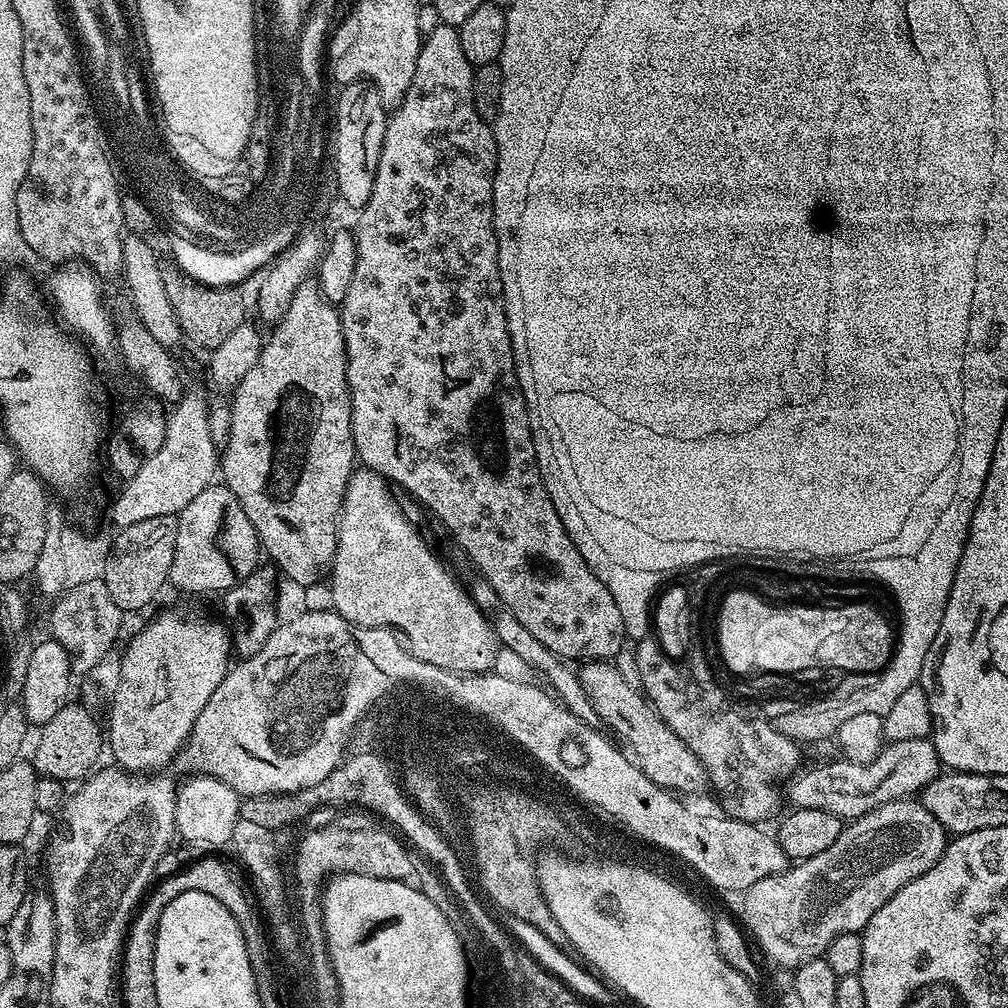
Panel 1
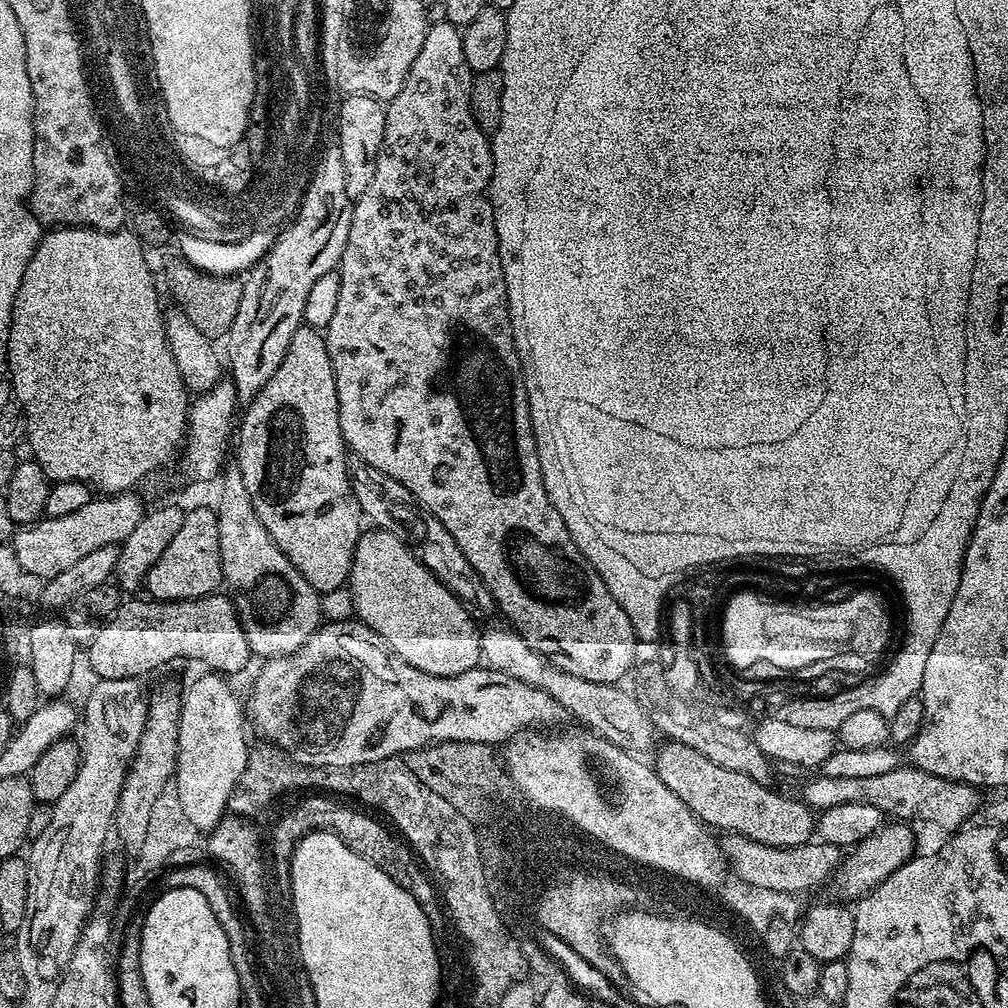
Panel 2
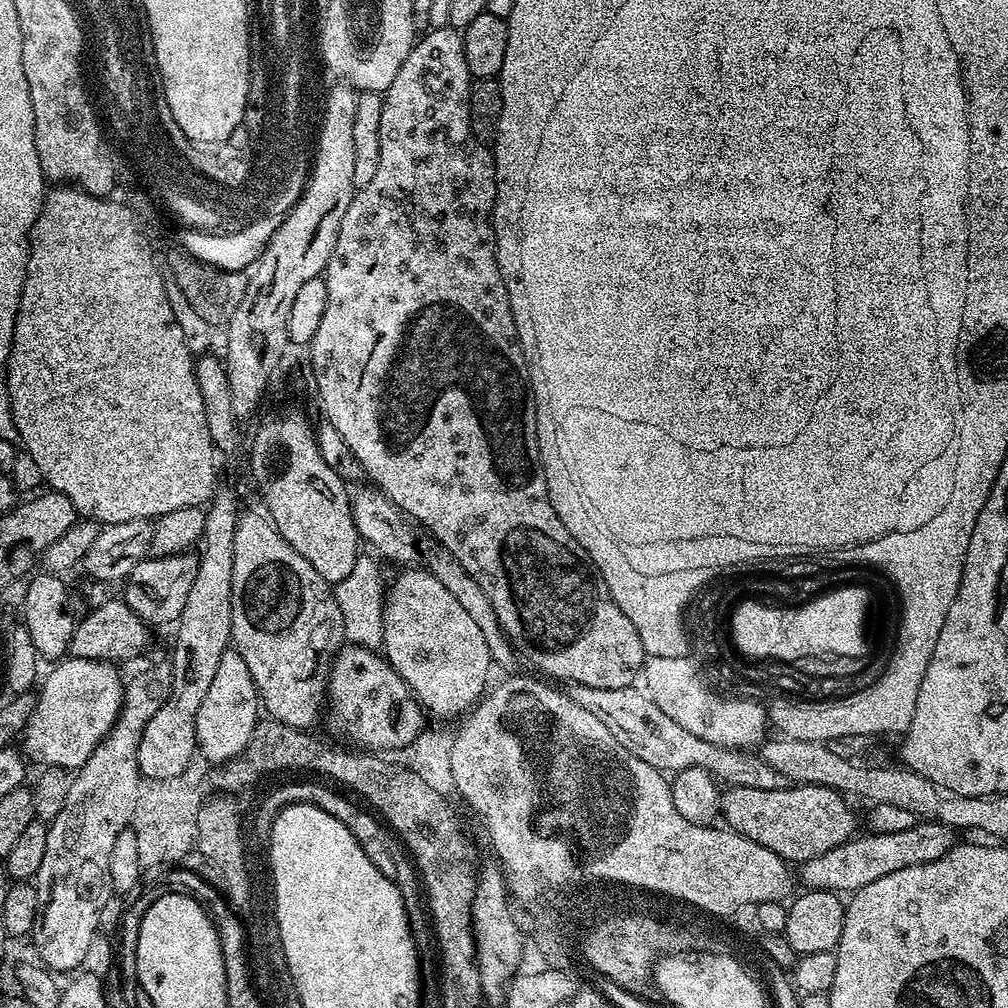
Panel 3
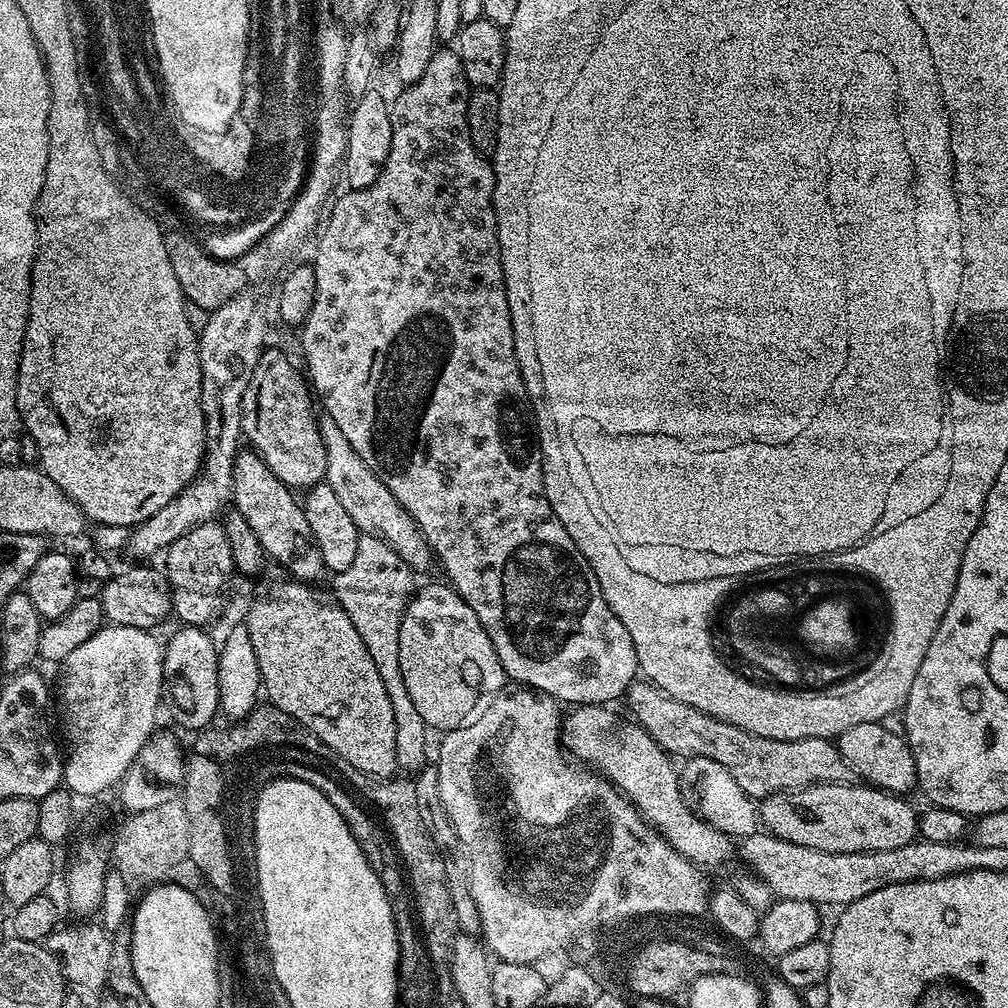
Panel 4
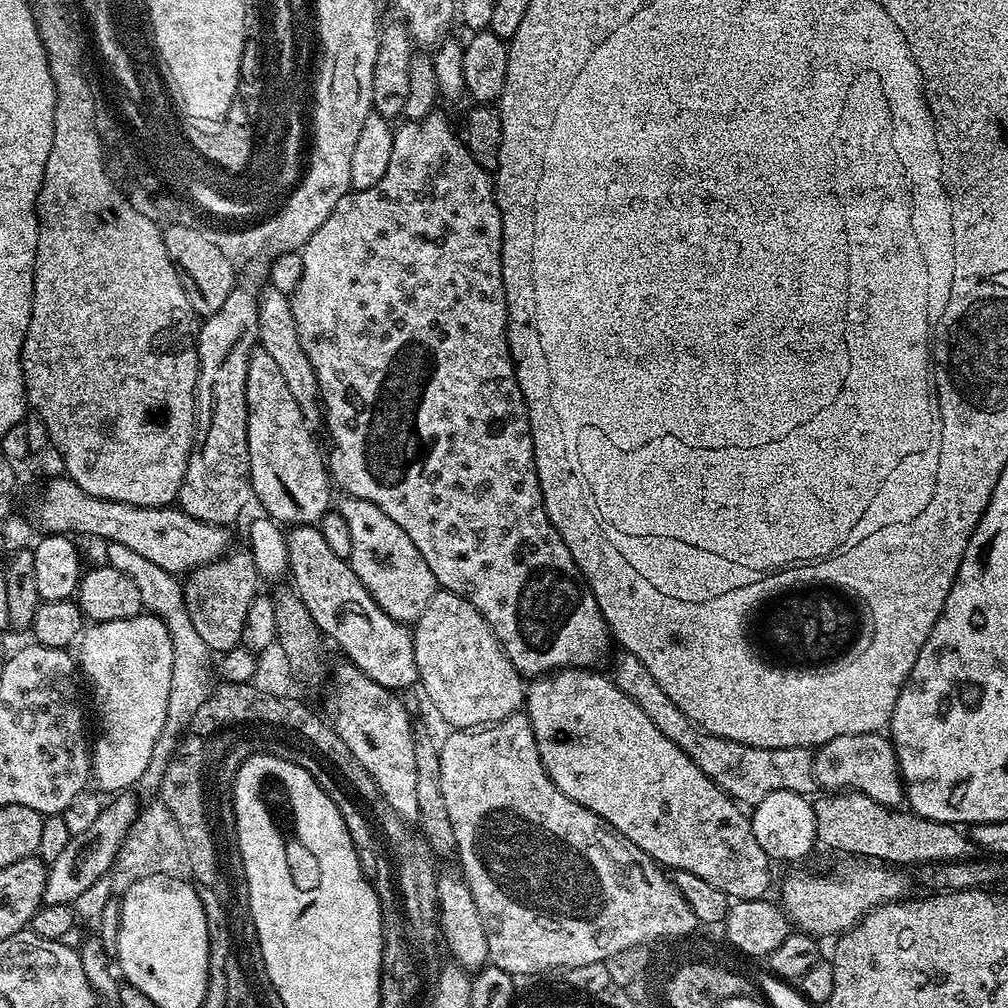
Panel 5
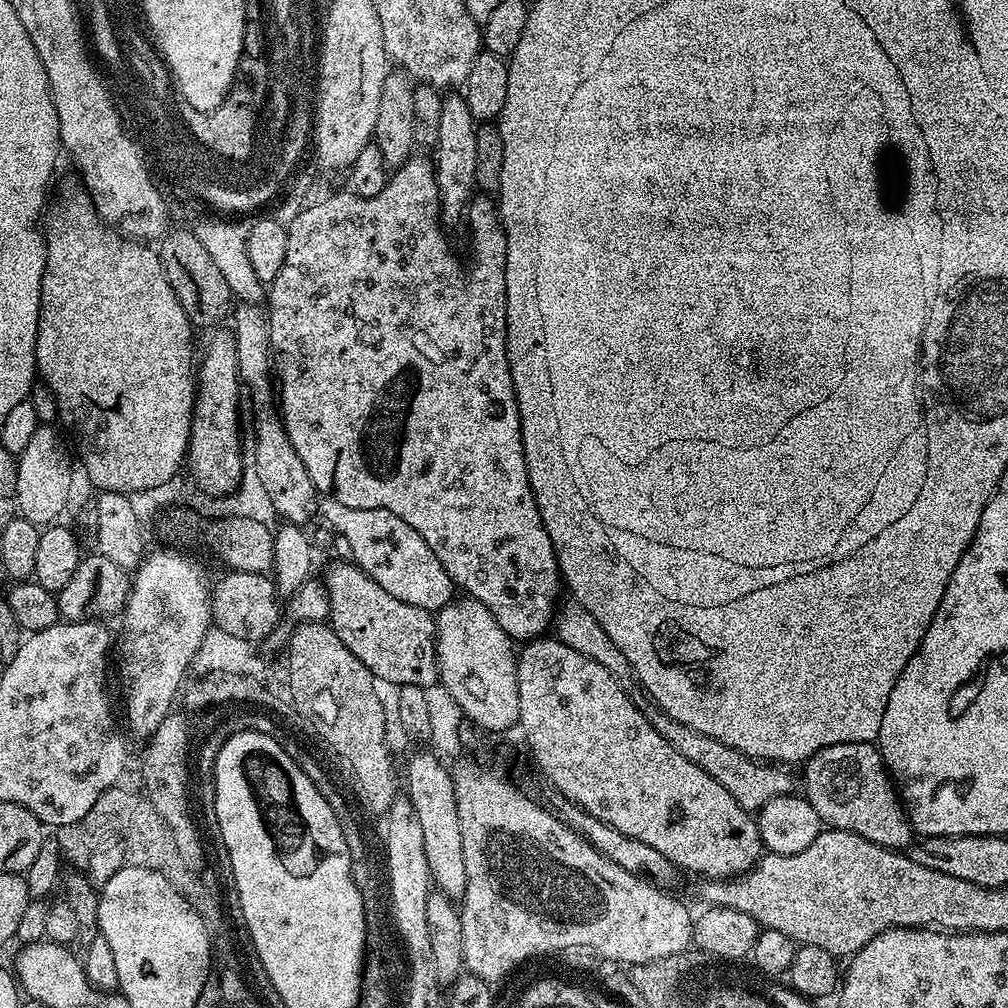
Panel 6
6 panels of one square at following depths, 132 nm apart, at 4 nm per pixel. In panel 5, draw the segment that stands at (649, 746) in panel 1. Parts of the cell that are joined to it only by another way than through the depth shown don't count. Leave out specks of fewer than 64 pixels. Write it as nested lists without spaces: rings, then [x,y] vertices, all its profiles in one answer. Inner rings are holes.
[[[836,790],[831,794],[824,794],[824,797],[820,801],[815,801],[815,810],[817,818],[817,832],[816,839],[821,845],[823,843],[828,848],[837,848],[840,852],[849,852],[849,857],[852,858],[867,858],[872,862],[883,862],[889,866],[904,866],[900,864],[916,864],[915,866],[923,866],[926,864],[942,864],[944,862],[954,862],[955,860],[970,860],[977,855],[978,849],[975,844],[972,843],[972,837],[963,827],[955,824],[947,824],[946,822],[934,822],[930,818],[922,818],[916,815],[911,810],[897,810],[895,808],[887,808],[884,804],[874,802],[874,798],[870,798],[866,794],[857,792],[855,790]]]

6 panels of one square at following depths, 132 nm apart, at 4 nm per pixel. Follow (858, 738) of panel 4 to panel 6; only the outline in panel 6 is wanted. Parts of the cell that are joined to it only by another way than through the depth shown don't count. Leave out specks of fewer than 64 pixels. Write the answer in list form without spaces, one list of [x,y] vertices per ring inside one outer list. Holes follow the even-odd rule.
[[[842,742],[838,746],[826,746],[811,756],[803,768],[802,792],[817,811],[821,825],[853,832],[893,850],[907,849],[913,843],[912,824],[875,743]]]

